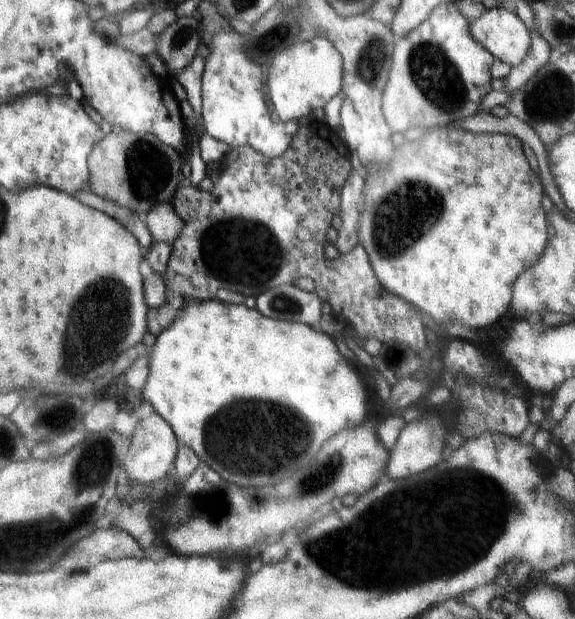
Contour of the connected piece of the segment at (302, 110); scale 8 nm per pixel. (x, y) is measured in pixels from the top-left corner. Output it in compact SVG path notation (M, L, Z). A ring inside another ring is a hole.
M323 35L290 45L274 57L268 70L264 70L270 109L278 113L282 123L310 117L314 109L324 107L341 91L343 65L342 55Z

